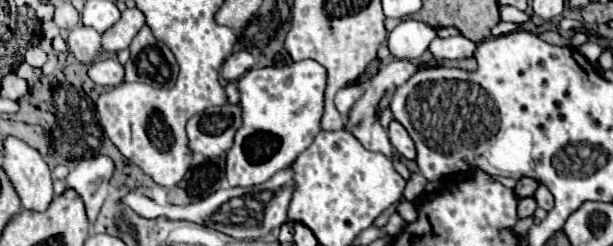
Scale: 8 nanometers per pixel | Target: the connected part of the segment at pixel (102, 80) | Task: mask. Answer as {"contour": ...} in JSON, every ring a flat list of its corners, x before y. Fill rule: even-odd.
{"contour":[[98,60,90,66,88,76,98,86,120,86,124,82,124,66,118,60]]}

